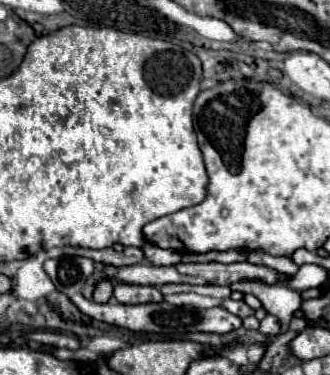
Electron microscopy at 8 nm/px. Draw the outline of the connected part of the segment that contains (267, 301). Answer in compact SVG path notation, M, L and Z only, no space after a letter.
M233 282L229 286L233 292L243 292L243 294L253 294L261 300L263 310L267 314L273 314L281 322L281 332L289 330L289 320L293 314L301 308L301 294L289 288L287 284L259 284L259 282Z

